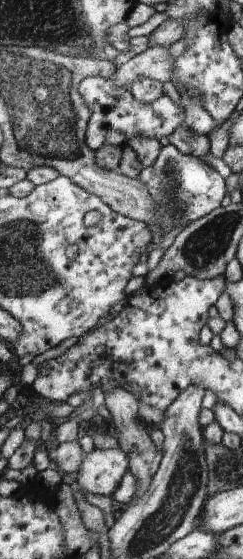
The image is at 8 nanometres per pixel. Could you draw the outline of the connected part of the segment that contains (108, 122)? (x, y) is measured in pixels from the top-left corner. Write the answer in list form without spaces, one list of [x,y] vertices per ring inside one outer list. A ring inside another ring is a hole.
[[[104,75],[88,77],[81,84],[81,93],[93,112],[87,141],[96,152],[106,145],[125,148],[136,137],[170,138],[186,122],[186,112],[182,112],[184,104],[176,104],[168,95],[146,104],[139,101],[130,89],[119,87],[115,79]]]

